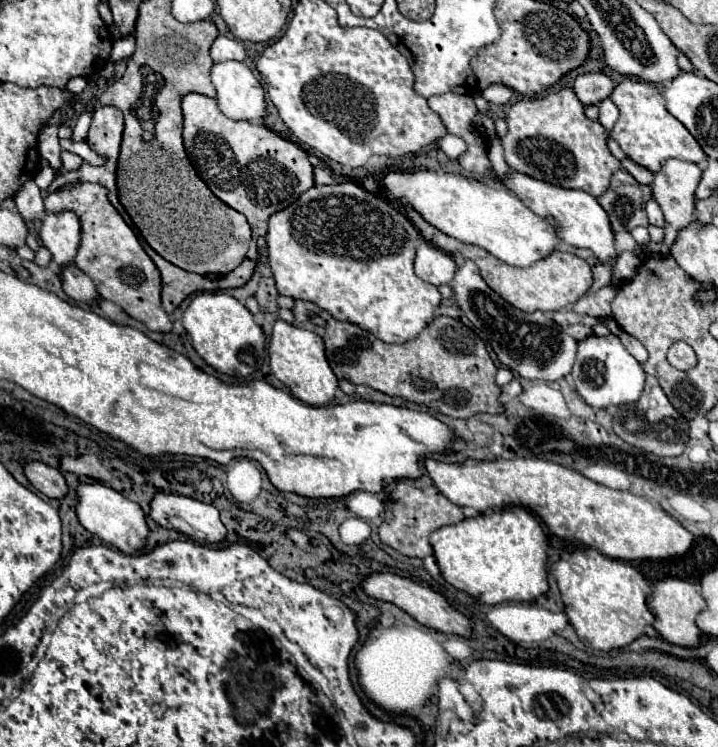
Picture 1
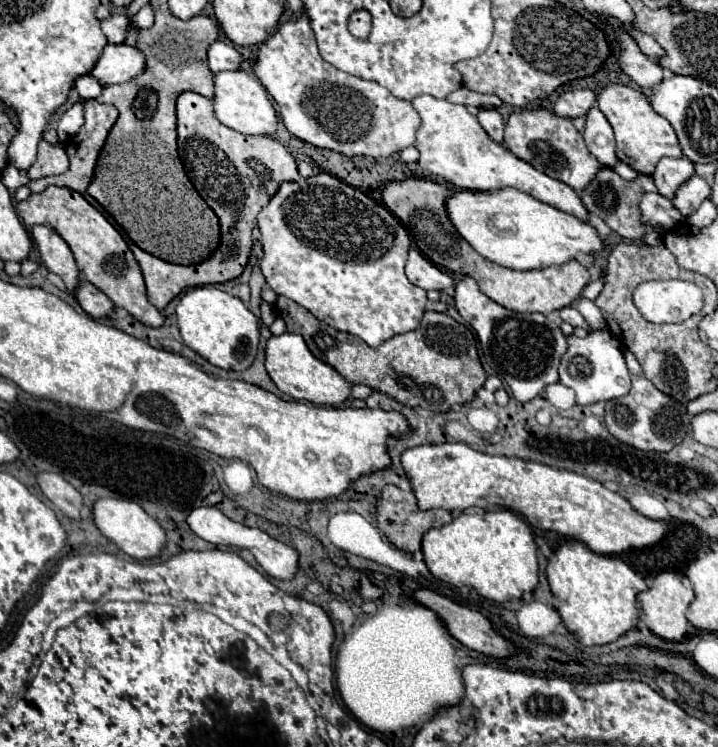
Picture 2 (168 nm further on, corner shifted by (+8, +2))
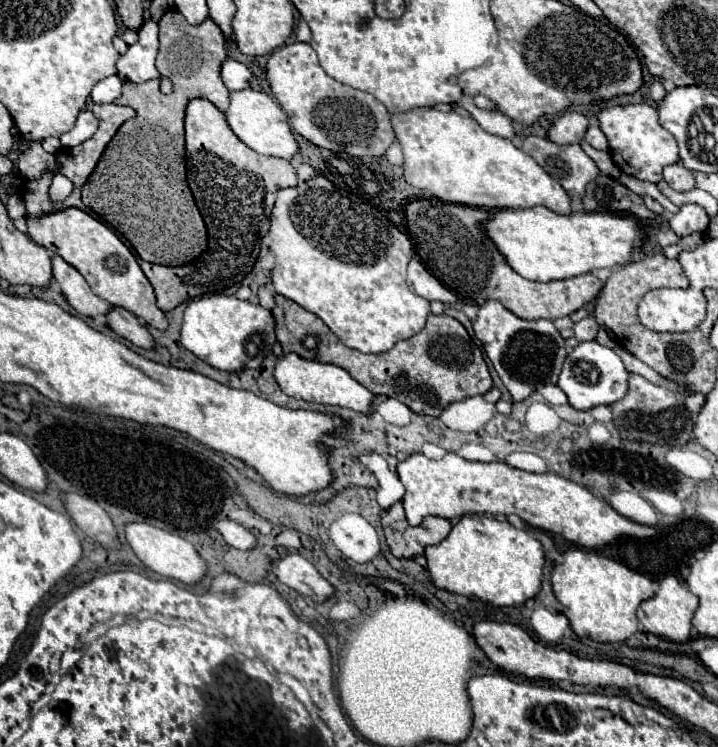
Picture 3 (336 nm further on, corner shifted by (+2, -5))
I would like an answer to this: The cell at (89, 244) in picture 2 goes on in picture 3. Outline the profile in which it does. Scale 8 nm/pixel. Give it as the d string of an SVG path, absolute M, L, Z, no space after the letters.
M66 208L64 212L48 212L48 216L36 216L28 222L28 236L48 248L50 252L62 256L72 264L90 284L92 292L114 306L122 306L128 312L142 318L148 326L166 330L168 320L164 312L156 306L154 290L142 268L138 266L130 248L100 220L86 214L80 208Z

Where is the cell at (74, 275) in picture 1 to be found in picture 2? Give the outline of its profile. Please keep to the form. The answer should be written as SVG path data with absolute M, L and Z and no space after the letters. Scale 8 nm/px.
M80 281L80 287L76 289L76 299L90 317L100 319L100 317L110 317L114 313L114 303L88 281Z

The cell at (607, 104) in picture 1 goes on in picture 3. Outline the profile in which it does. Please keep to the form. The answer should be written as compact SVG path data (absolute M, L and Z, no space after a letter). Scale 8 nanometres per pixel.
M596 116L590 118L590 126L588 126L588 132L586 132L584 140L586 140L592 148L602 150L602 152L608 152L608 138L606 138L604 132L600 130L600 124L598 124L598 118L596 118Z

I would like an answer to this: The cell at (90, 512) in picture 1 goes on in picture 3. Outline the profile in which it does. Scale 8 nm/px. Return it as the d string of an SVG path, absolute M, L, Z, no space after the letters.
M128 522L124 526L124 532L126 532L126 542L130 544L134 554L142 560L142 564L146 568L150 568L150 570L154 570L166 578L180 580L184 584L192 584L204 576L204 570L206 570L204 560L194 550L194 546L190 542L186 542L184 538L180 538L172 532L166 532L162 528L150 526L146 522Z

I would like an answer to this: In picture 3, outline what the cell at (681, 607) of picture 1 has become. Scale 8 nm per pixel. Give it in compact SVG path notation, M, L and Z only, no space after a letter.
M666 576L659 583L658 592L650 600L644 600L640 604L638 620L642 628L654 636L660 636L670 642L688 642L692 616L696 608L698 608L698 598L690 592L687 583L676 576Z

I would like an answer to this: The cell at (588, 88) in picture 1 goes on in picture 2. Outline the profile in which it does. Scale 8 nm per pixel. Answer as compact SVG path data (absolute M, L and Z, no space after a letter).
M574 89L574 91L566 91L558 97L558 101L554 103L554 113L558 117L576 119L576 117L584 117L594 103L596 103L596 95L592 91Z

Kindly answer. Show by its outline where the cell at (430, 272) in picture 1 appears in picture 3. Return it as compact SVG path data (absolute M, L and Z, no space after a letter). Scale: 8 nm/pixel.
M412 258L408 264L408 284L412 288L414 294L426 298L426 300L440 300L440 302L448 302L454 304L456 302L456 294L450 292L444 284L440 284L440 280L436 280L418 258Z

